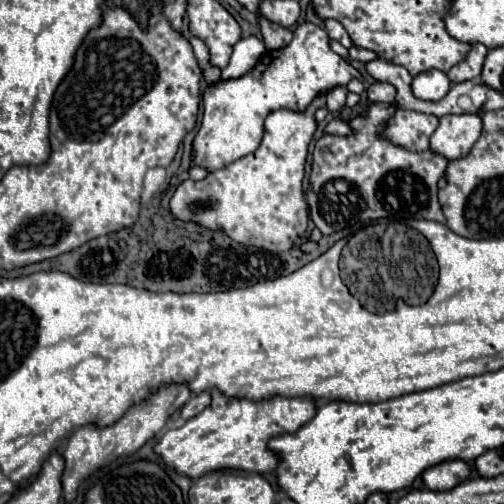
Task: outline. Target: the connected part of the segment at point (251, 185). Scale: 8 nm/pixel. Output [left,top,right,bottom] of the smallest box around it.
[170,96,326,252]

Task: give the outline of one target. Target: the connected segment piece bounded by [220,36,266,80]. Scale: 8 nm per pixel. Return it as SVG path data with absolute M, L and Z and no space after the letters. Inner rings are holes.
M254 36L238 40L234 44L234 52L232 52L232 58L230 58L228 66L222 68L222 72L220 72L220 78L230 80L230 78L244 76L244 72L250 72L254 68L254 64L258 62L258 58L264 52L266 52L264 42L258 40L258 38L254 38Z

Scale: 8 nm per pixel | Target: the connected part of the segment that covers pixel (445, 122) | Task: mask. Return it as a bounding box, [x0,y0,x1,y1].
[430,114,480,160]

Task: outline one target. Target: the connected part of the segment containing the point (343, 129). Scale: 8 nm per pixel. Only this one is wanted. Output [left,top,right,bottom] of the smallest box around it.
[324,118,352,136]

